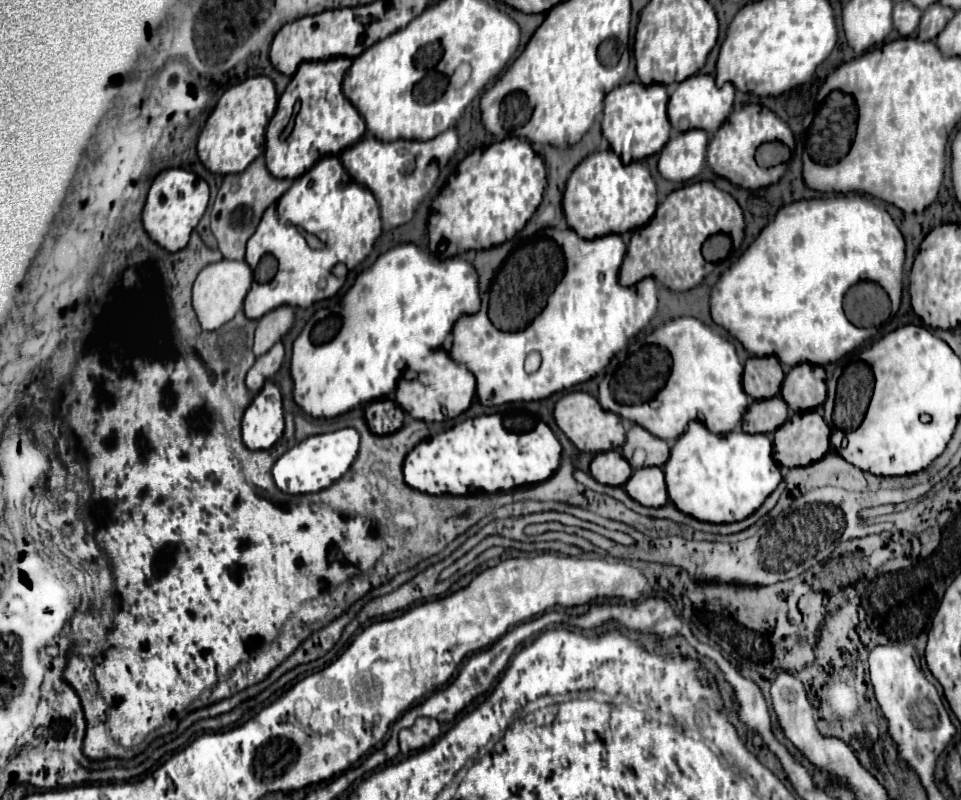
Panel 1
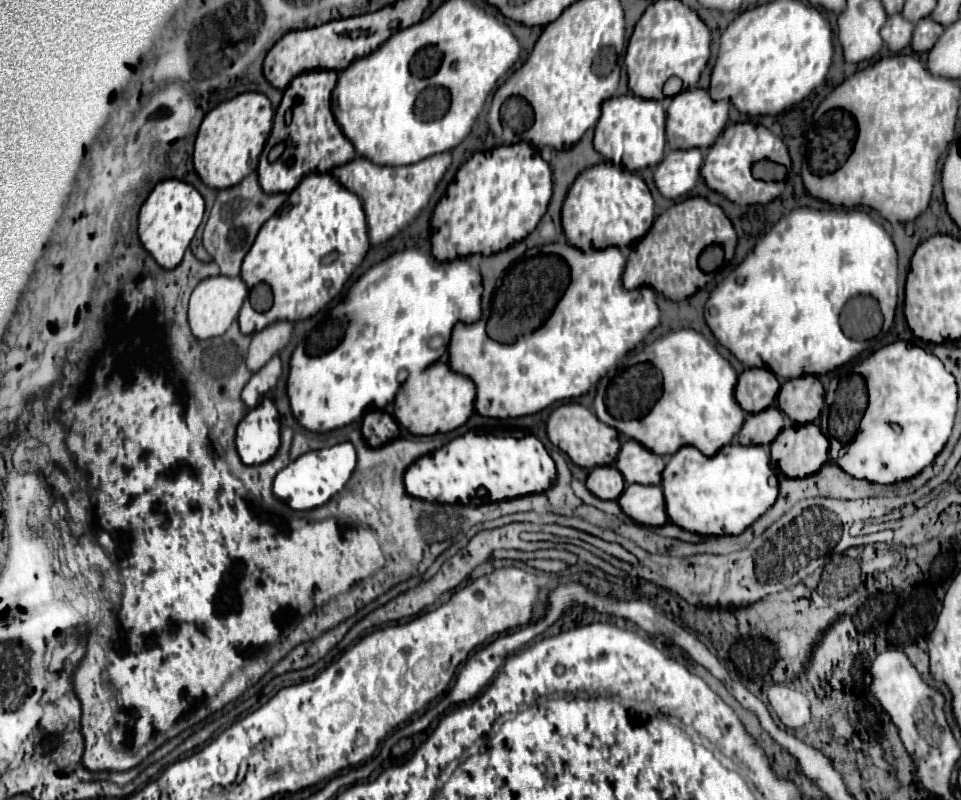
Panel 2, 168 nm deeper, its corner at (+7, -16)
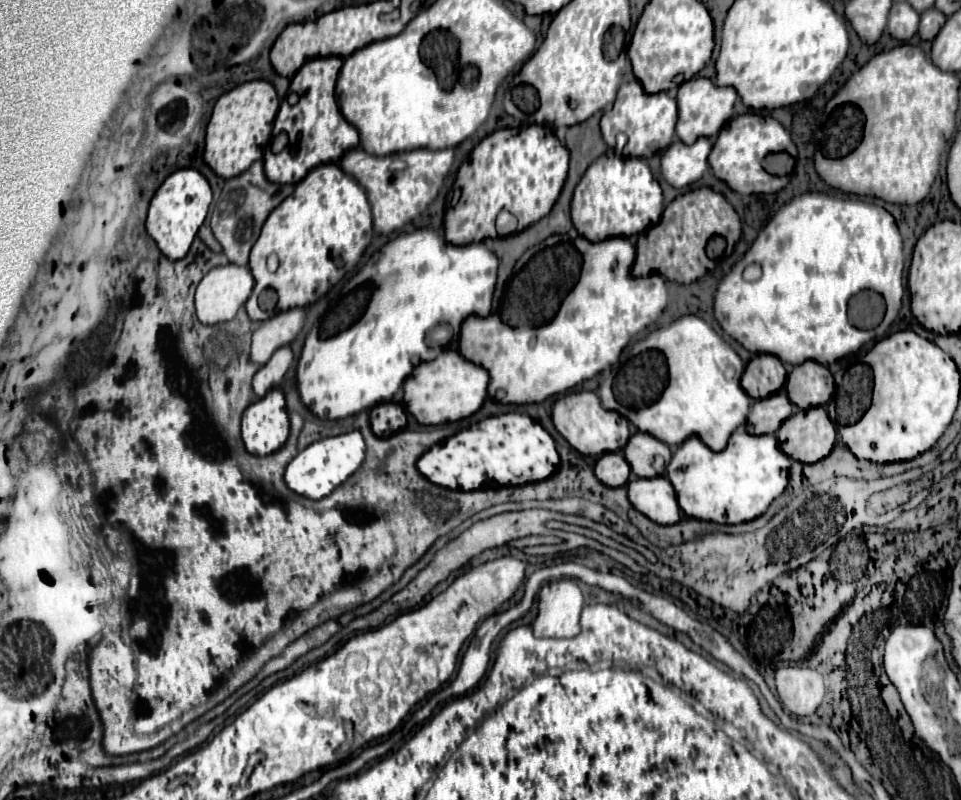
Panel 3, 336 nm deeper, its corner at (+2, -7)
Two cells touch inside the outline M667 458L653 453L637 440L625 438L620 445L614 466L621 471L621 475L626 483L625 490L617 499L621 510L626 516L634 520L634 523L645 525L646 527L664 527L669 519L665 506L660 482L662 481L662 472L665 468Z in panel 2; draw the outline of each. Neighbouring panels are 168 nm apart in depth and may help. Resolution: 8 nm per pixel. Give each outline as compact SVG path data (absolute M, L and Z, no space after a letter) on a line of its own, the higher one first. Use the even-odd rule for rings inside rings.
M625 438L614 466L628 484L660 485L667 458L653 453L637 440Z
M628 484L617 502L634 523L646 527L664 527L669 522L660 485Z

